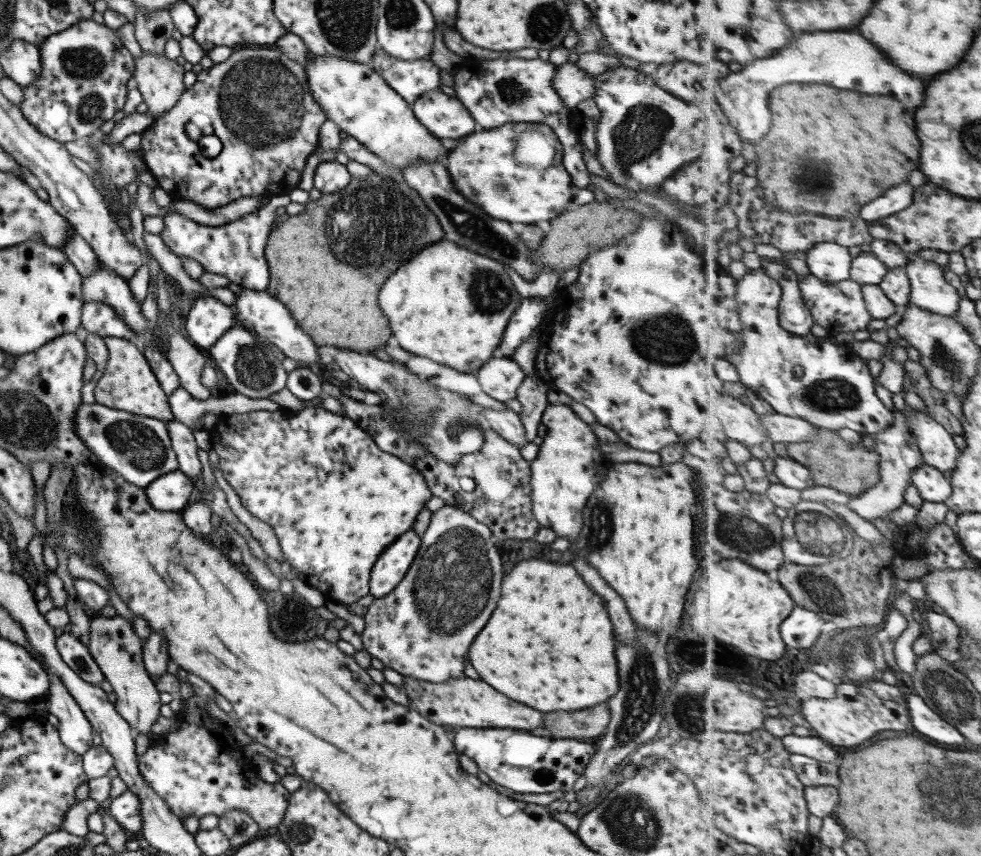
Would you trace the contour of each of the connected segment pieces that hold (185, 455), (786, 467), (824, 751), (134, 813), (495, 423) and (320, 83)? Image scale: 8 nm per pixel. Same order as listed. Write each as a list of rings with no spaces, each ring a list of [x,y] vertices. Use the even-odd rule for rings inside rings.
[[[171,419],[166,422],[169,446],[173,449],[179,469],[185,476],[191,478],[201,473],[201,464],[197,459],[197,448],[193,432],[188,426]]]
[[[791,455],[786,458],[775,457],[774,464],[774,474],[781,483],[789,488],[802,491],[817,485],[808,465],[805,465],[801,461],[797,461]]]
[[[812,733],[808,736],[790,734],[782,737],[782,740],[792,754],[801,754],[823,763],[841,762],[837,756],[836,747],[817,734]]]
[[[125,791],[113,798],[105,805],[106,812],[115,819],[123,831],[139,834],[142,828],[142,819],[139,816],[139,799],[133,791]]]
[[[482,408],[479,416],[484,425],[493,430],[499,437],[517,444],[519,449],[527,444],[523,423],[519,421],[517,414],[510,409],[498,411],[491,408]]]
[[[309,53],[303,68],[309,92],[326,120],[337,124],[340,131],[353,137],[379,159],[403,170],[405,165],[411,165],[417,159],[435,160],[443,154],[439,140],[431,138],[432,134],[419,124],[405,100],[369,64]]]

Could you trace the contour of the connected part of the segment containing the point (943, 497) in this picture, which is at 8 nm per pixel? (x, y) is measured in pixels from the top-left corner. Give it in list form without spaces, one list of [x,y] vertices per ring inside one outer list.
[[[924,462],[911,473],[911,476],[912,484],[919,489],[925,502],[945,503],[952,495],[951,480],[947,480],[943,476],[943,471],[933,465]]]

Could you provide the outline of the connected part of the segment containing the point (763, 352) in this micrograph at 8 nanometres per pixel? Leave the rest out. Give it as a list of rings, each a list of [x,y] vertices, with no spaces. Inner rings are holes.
[[[738,268],[738,278],[737,303],[741,318],[733,332],[734,338],[730,341],[731,352],[725,357],[724,367],[727,373],[736,376],[740,384],[759,395],[775,412],[804,418],[821,430],[837,431],[850,428],[861,434],[875,435],[893,426],[895,409],[887,408],[883,400],[875,394],[876,378],[871,376],[864,358],[859,357],[852,347],[843,348],[830,338],[819,338],[812,332],[798,335],[789,332],[785,327],[781,328],[777,308],[784,295],[783,288],[777,280],[768,276],[763,268],[755,271]]]

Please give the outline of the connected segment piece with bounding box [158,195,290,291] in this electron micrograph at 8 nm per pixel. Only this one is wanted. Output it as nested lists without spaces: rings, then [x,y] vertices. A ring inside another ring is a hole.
[[[272,195],[266,206],[257,212],[245,214],[234,222],[222,226],[204,226],[184,218],[174,208],[166,208],[168,212],[162,216],[163,230],[158,236],[166,248],[179,256],[193,258],[203,268],[204,273],[222,275],[229,283],[240,288],[255,291],[265,290],[267,286],[267,264],[265,264],[265,242],[269,238],[269,230],[275,222],[275,209],[290,204],[287,195]]]

